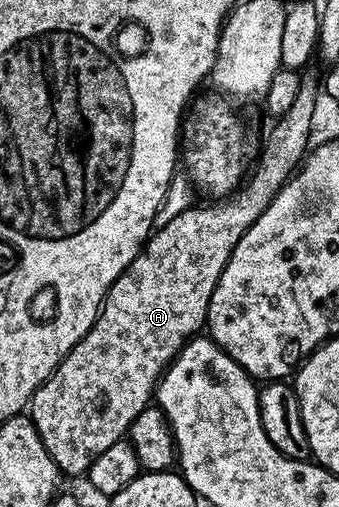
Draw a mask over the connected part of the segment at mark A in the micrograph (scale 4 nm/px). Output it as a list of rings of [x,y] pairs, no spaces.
[[[308,72],[301,77],[301,89],[291,110],[280,116],[274,123],[277,125],[270,130],[261,148],[261,157],[253,168],[253,177],[245,185],[242,183],[231,198],[222,202],[209,202],[213,204],[206,208],[187,208],[167,225],[156,229],[131,266],[127,266],[127,270],[123,270],[123,274],[119,274],[119,278],[110,286],[105,303],[101,306],[101,314],[91,330],[87,330],[83,339],[63,358],[61,365],[38,386],[27,412],[47,454],[51,454],[64,475],[65,472],[69,476],[88,473],[91,462],[95,462],[95,458],[99,458],[107,446],[128,433],[131,422],[135,422],[144,408],[150,407],[162,371],[168,368],[186,340],[193,339],[206,327],[211,294],[239,238],[253,225],[255,218],[267,210],[275,194],[298,171],[301,161],[310,151],[308,130],[319,93],[319,76],[317,78],[315,73]]]

